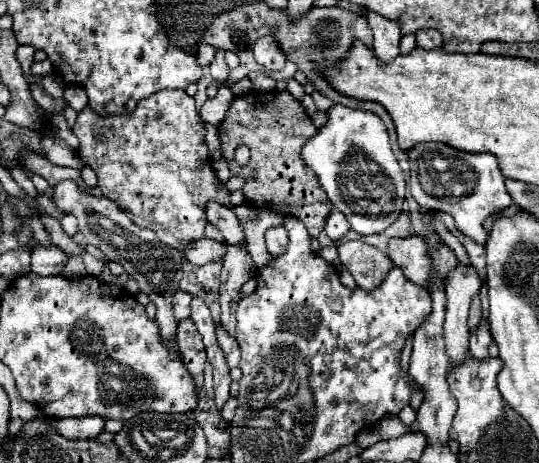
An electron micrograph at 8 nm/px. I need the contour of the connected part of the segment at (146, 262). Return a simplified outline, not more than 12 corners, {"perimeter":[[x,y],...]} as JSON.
{"perimeter":[[73,180],[53,200],[137,280],[157,306],[163,340],[175,336],[171,300],[181,252],[135,226],[113,200],[79,192]]}

